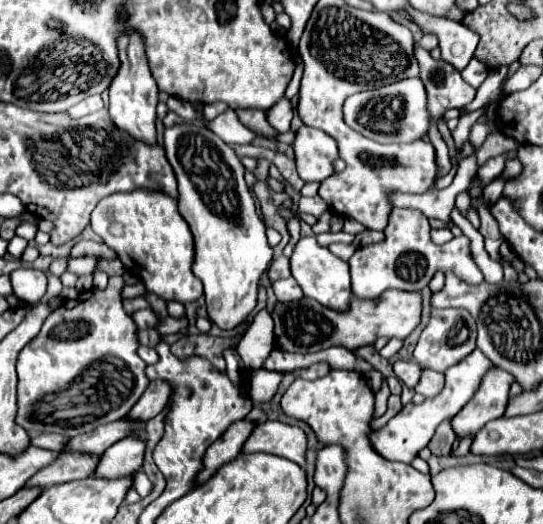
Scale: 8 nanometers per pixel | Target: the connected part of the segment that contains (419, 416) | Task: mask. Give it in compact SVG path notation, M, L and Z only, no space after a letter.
M475 349L469 357L465 357L465 361L461 361L461 365L453 365L445 371L445 387L439 395L435 395L433 399L425 399L421 405L407 403L383 429L369 433L371 447L377 453L381 453L383 459L411 463L417 457L417 453L423 447L427 447L427 443L435 435L435 429L439 427L439 423L449 417L455 417L461 411L461 407L473 397L473 393L477 391L477 385L481 381L481 375L485 375L491 367L493 367L493 363L479 349Z

